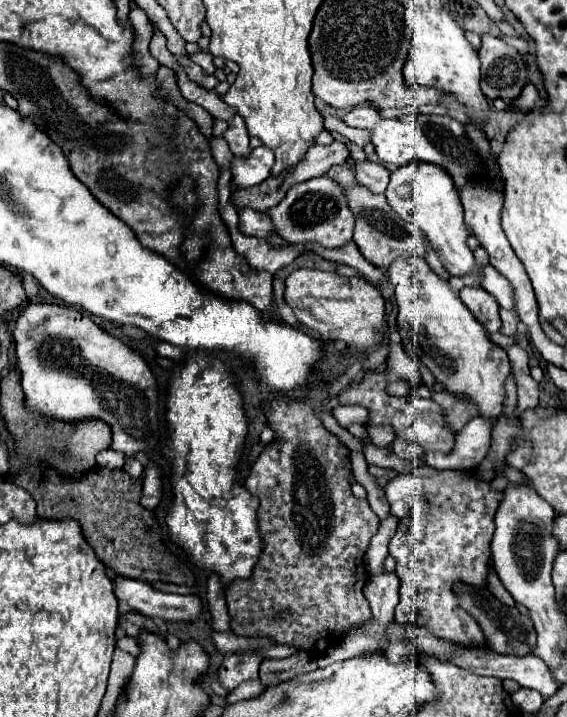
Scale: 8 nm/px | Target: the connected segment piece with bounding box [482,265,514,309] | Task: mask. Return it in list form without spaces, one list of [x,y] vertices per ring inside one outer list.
[[[490,265],[484,269],[482,287],[498,301],[500,307],[514,309],[514,291],[512,291],[510,283],[504,277],[500,277],[500,273],[496,273],[496,269]]]

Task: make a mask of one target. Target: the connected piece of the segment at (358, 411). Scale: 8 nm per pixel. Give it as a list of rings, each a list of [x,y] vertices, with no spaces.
[[[340,405],[334,409],[334,417],[338,419],[338,423],[342,427],[346,427],[350,423],[366,425],[368,423],[368,409],[364,409],[362,405]]]

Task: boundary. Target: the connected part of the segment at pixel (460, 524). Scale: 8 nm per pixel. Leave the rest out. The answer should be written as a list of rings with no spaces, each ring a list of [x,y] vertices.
[[[420,467],[418,477],[424,485],[420,501],[426,505],[414,505],[412,513],[398,523],[398,531],[390,541],[390,555],[396,559],[394,573],[400,579],[396,623],[426,627],[436,637],[456,641],[456,645],[488,645],[480,625],[458,607],[452,585],[464,581],[472,587],[488,587],[494,515],[504,491],[492,489],[488,481],[472,481],[472,473],[460,469],[438,471]]]

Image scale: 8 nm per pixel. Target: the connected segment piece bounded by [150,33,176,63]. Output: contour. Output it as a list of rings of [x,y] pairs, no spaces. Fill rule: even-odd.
[[[154,33],[152,41],[150,41],[150,53],[158,63],[162,63],[162,59],[176,59],[166,47],[166,37],[160,33]]]

